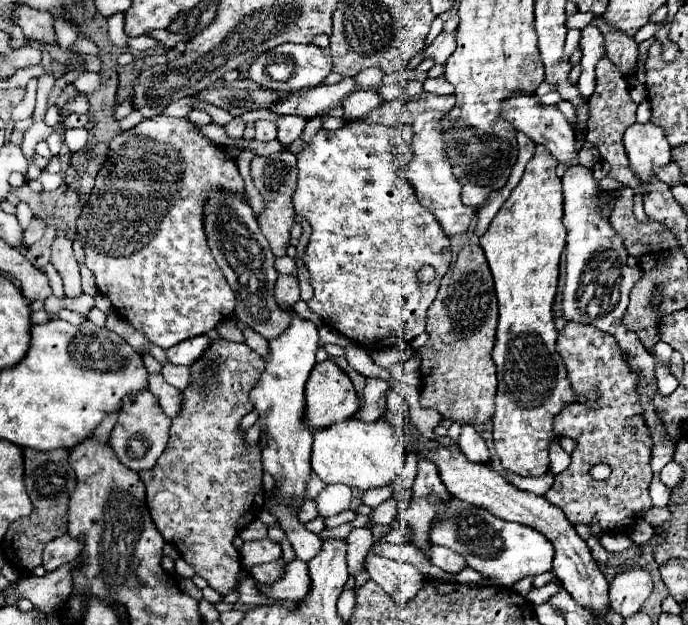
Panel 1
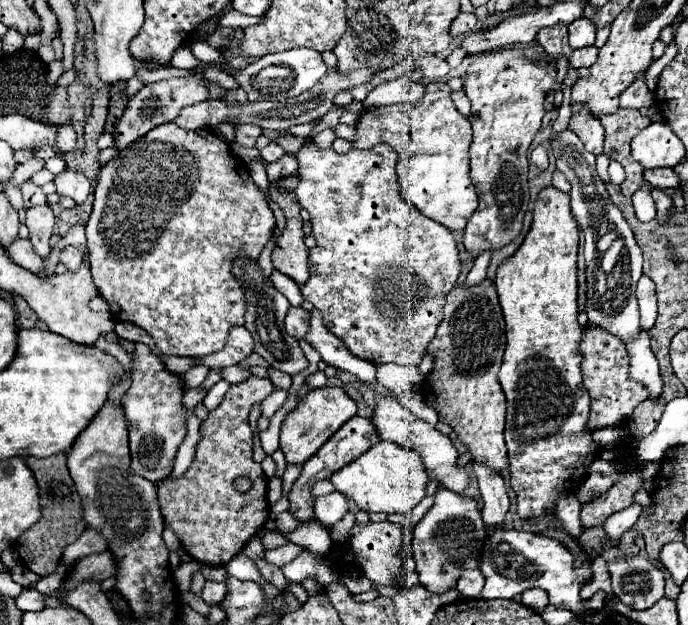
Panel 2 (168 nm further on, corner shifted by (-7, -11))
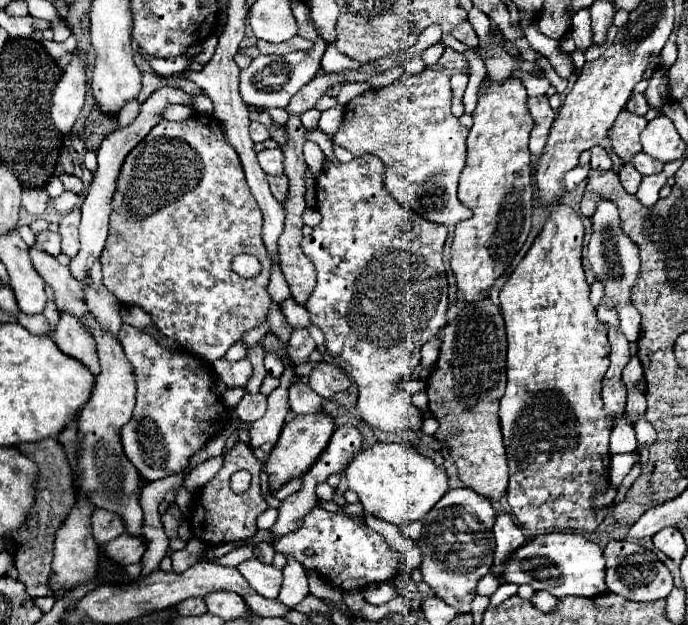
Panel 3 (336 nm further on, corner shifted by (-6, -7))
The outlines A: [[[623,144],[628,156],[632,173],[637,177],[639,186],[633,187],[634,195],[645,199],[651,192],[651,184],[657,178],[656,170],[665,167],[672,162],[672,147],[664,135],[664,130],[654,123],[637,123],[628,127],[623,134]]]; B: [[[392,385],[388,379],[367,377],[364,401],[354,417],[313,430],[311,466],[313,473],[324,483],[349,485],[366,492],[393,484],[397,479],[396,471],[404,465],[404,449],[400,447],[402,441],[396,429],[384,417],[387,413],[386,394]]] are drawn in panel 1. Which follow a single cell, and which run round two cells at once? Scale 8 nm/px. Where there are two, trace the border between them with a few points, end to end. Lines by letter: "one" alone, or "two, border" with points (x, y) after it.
A: one
B: two, border (354, 417), (366, 421), (374, 420), (380, 416), (383, 417)

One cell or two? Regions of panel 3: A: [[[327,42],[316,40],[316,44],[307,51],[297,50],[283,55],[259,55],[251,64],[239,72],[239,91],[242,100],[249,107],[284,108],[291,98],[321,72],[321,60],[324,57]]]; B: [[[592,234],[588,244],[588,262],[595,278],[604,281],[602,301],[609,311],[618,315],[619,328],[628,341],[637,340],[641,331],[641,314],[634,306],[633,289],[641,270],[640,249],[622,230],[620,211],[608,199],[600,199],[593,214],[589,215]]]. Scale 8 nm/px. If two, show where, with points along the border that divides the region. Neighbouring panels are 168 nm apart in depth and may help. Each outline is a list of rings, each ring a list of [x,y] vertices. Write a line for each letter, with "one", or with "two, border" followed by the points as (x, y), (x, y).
A: one
B: one

